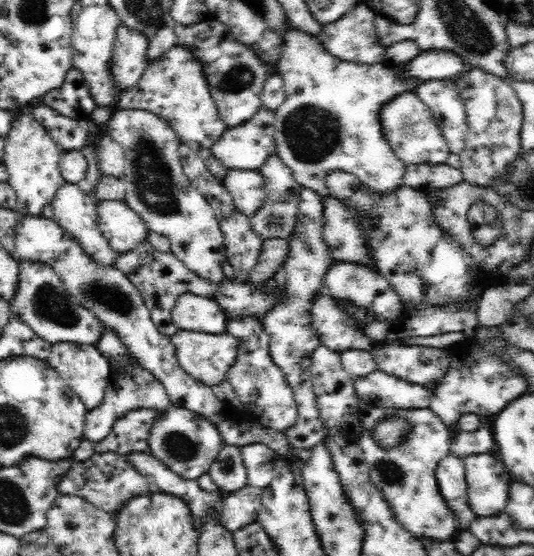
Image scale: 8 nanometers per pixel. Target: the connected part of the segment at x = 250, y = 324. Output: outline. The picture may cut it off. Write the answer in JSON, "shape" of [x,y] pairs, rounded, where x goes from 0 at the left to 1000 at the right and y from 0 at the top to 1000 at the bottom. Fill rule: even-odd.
{"shape":[[[468,568],[433,574],[423,599],[449,613],[444,644],[421,674],[421,687],[433,691],[444,727],[493,768],[522,775],[541,770],[560,748],[556,727],[526,660],[504,638],[506,606],[493,590],[491,576]]]}

